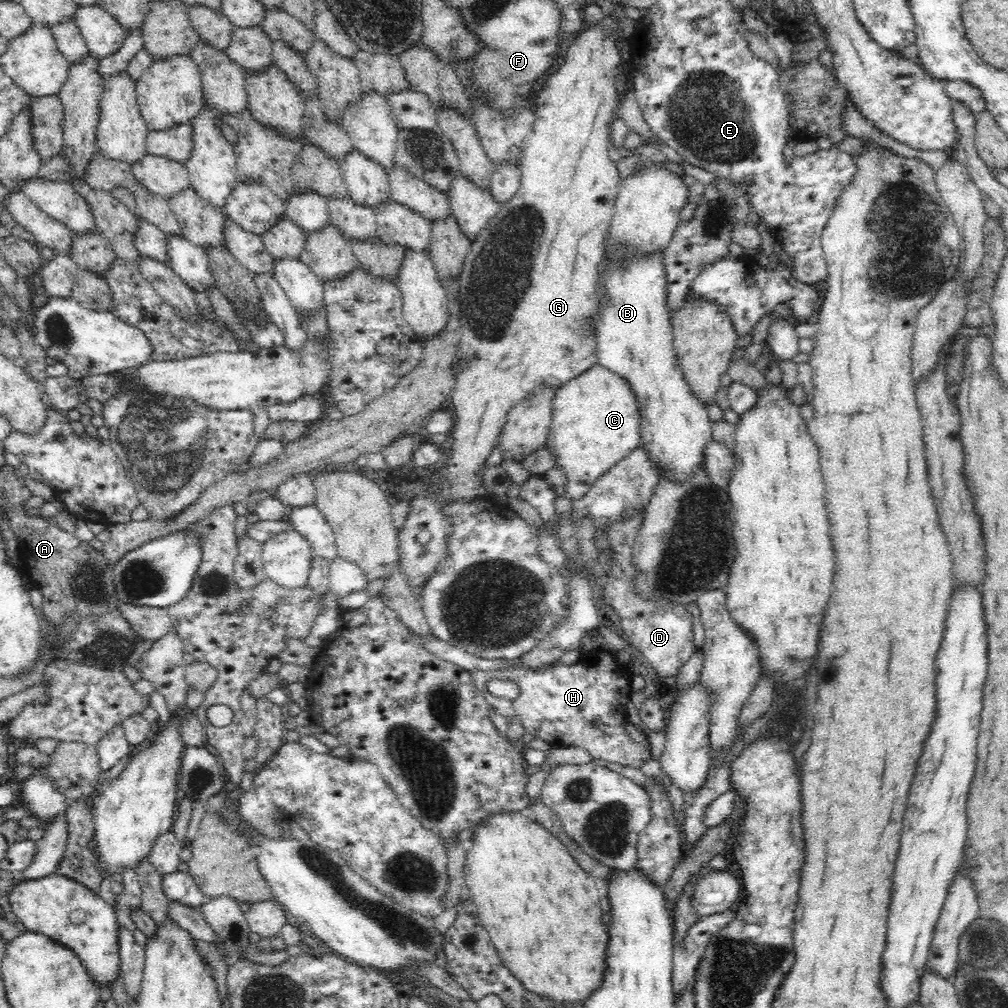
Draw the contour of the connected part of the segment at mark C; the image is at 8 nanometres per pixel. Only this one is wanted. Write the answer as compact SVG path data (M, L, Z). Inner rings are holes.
M596 363L555 392L552 408L546 443L556 456L554 464L566 471L565 497L578 500L597 478L640 445L640 407L626 379Z

